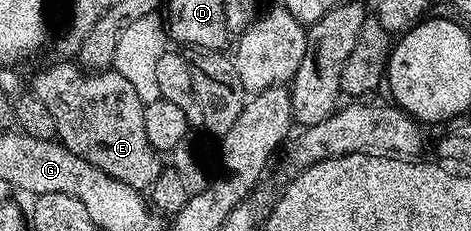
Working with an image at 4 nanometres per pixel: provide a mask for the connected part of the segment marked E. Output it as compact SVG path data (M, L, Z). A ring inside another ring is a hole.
M78 63L55 64L44 72L35 76L35 81L30 81L30 91L37 98L45 102L46 109L53 114L53 122L56 123L55 135L59 143L65 145L77 158L85 158L97 170L105 170L113 178L125 182L129 186L140 190L150 189L153 182L162 174L165 164L161 162L160 153L153 146L149 146L149 138L145 134L145 114L143 113L144 102L137 98L137 90L126 78L114 70L91 70L84 71Z

